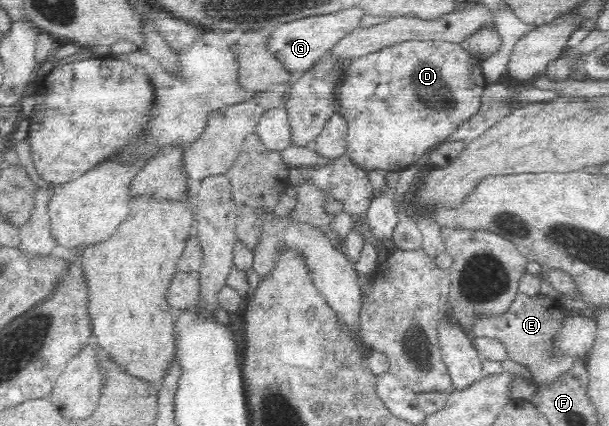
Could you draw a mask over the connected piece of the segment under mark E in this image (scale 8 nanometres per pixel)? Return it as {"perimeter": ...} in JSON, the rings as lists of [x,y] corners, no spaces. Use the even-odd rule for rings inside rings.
{"perimeter":[[[517,293],[507,312],[500,315],[479,315],[471,329],[472,337],[500,340],[508,352],[508,357],[530,370],[533,384],[550,385],[567,372],[576,359],[559,349],[551,349],[551,342],[555,341],[555,336],[564,326],[563,310],[559,298],[542,294],[529,296]]]}

